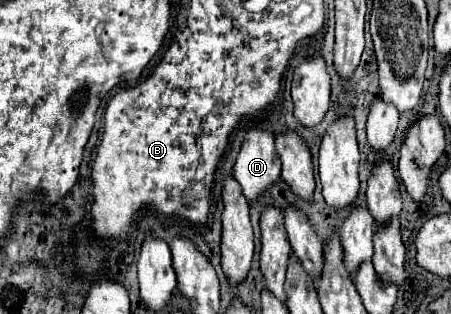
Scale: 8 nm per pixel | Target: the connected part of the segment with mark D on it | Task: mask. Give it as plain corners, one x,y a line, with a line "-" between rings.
251,128
241,144
233,174
243,188
247,200
259,198
281,176
281,160
275,152
275,138
271,130

